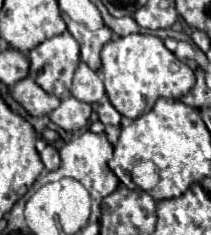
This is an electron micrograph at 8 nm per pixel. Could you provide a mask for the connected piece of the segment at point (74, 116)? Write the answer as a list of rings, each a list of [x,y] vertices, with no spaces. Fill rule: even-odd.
[[[66,97],[60,101],[60,107],[56,107],[48,117],[52,123],[56,123],[58,127],[62,127],[64,131],[80,131],[88,125],[92,107],[84,101],[78,101],[74,97]]]

